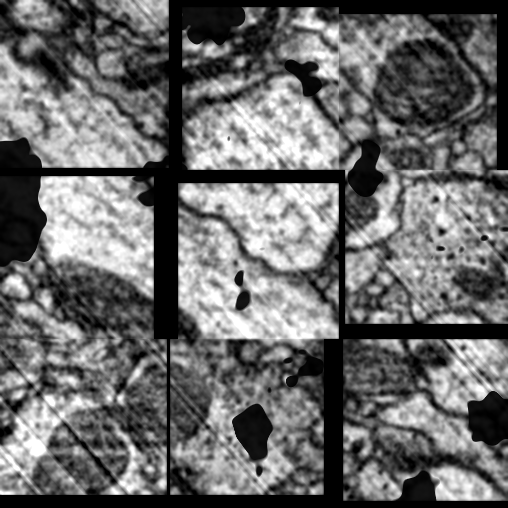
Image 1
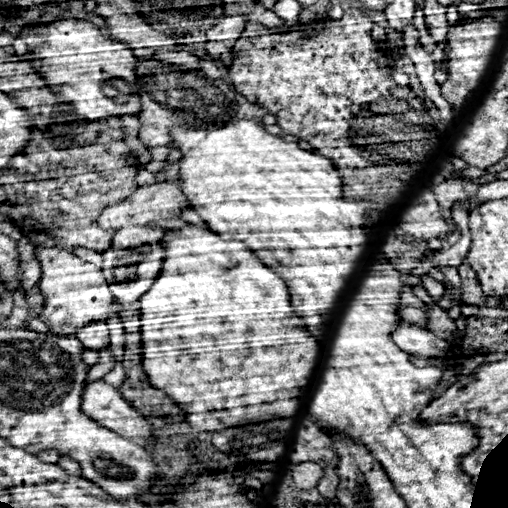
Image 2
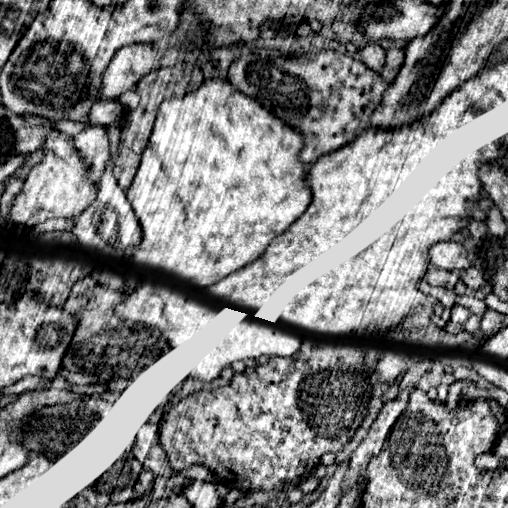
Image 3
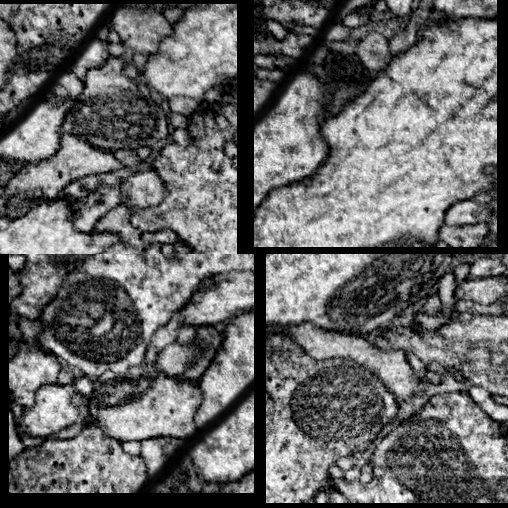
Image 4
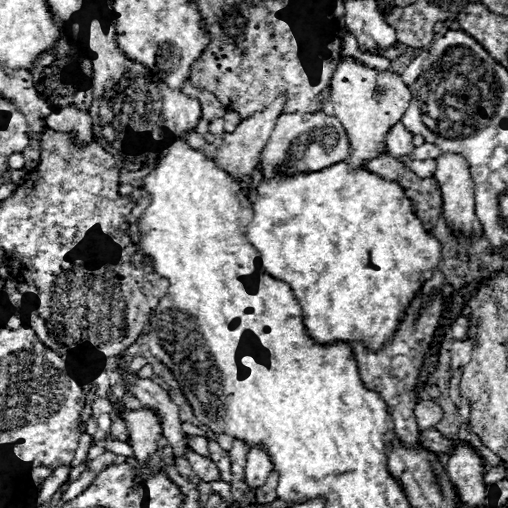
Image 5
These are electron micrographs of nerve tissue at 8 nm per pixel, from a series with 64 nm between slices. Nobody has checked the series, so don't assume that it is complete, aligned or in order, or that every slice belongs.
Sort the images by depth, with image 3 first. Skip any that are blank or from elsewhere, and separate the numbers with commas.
3, 2, 5, 1, 4

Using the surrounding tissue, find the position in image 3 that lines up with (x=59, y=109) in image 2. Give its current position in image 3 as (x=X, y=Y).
(x=12, y=290)

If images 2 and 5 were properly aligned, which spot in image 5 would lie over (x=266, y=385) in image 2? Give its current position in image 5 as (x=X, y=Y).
(x=368, y=297)

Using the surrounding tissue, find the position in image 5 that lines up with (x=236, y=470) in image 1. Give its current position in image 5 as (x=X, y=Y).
(x=26, y=228)

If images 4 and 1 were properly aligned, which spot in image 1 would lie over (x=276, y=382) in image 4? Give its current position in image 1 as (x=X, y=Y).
(x=221, y=380)

